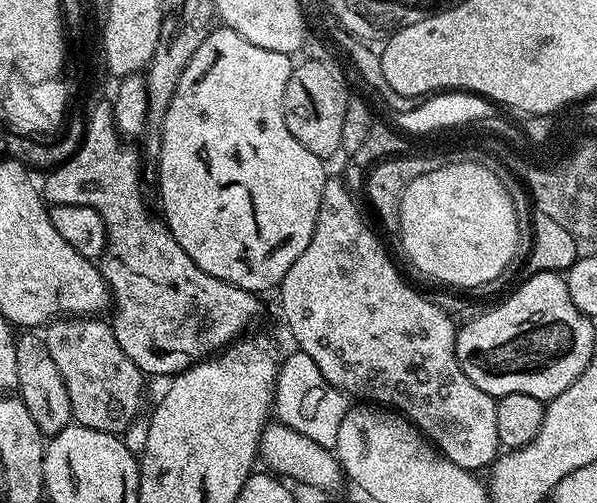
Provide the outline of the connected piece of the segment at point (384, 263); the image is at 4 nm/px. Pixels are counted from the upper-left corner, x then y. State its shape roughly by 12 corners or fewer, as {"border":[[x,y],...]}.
{"border":[[328,178],[277,295],[337,390],[478,473],[496,397]]}

